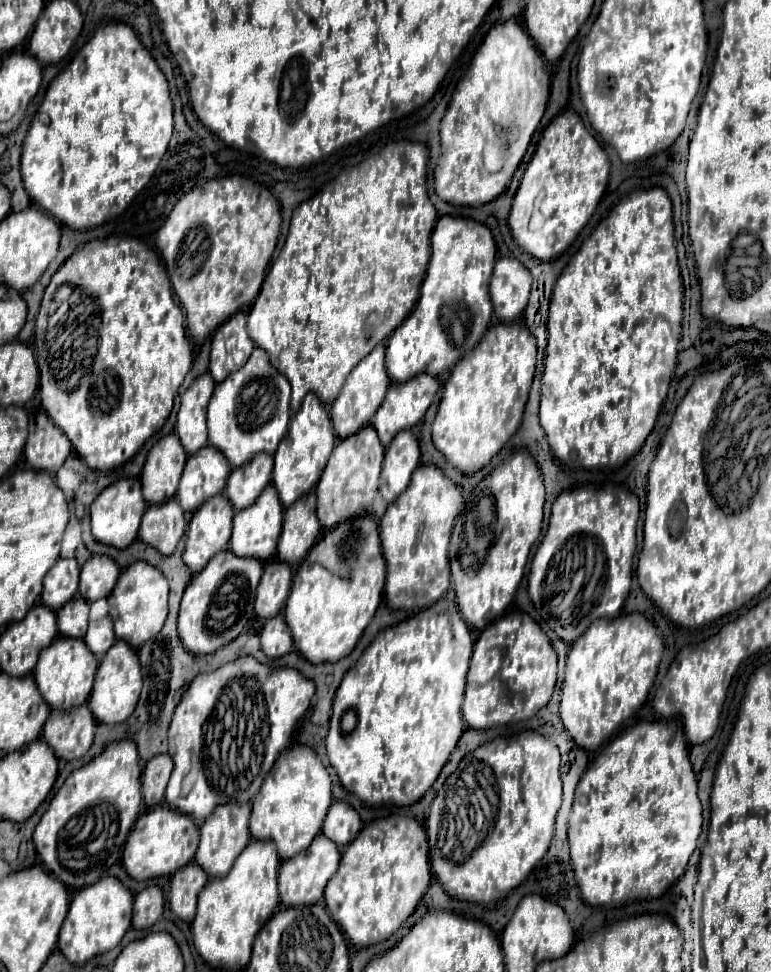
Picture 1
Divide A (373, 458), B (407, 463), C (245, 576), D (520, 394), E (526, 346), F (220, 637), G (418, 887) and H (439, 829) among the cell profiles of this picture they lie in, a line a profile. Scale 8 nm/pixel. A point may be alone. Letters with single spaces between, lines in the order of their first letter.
A
B
C F
D E
G
H

